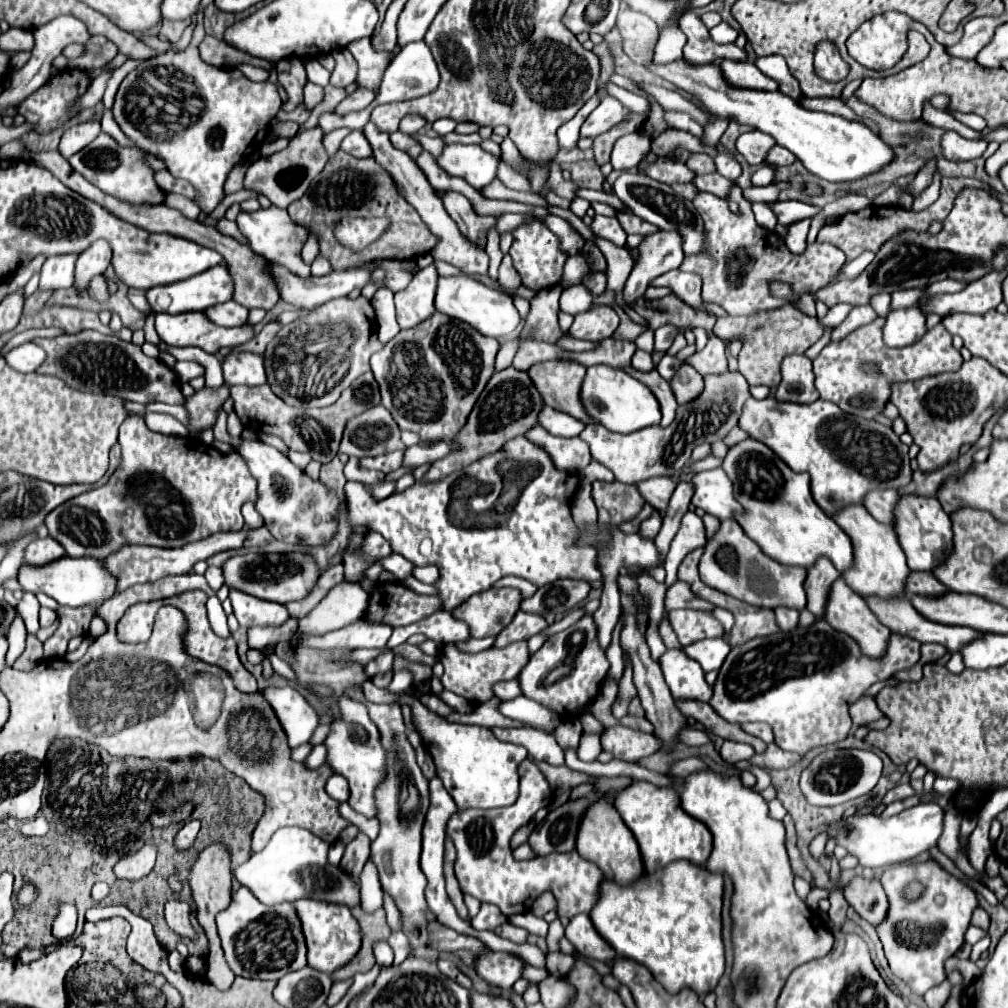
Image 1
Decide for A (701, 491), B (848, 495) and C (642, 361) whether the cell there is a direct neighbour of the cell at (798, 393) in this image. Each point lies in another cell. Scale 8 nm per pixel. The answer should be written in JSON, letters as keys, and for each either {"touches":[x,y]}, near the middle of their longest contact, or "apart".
{"A":"apart","B":{"touches":[796,402]},"C":"apart"}

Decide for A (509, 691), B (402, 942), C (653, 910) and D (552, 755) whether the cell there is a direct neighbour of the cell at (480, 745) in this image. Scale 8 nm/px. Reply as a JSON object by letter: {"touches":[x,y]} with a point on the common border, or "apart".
{"A":"apart","B":"apart","C":"apart","D":{"touches":[510,742]}}

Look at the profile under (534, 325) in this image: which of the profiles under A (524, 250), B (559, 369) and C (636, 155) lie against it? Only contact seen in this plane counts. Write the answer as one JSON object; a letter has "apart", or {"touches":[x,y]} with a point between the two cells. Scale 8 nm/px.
{"A":{"touches":[548,287]},"B":"apart","C":"apart"}

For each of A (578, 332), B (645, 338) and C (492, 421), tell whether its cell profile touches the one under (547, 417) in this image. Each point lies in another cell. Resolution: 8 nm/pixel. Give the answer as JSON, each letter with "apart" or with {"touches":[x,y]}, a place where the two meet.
{"A":"apart","B":"apart","C":{"touches":[538,414]}}

